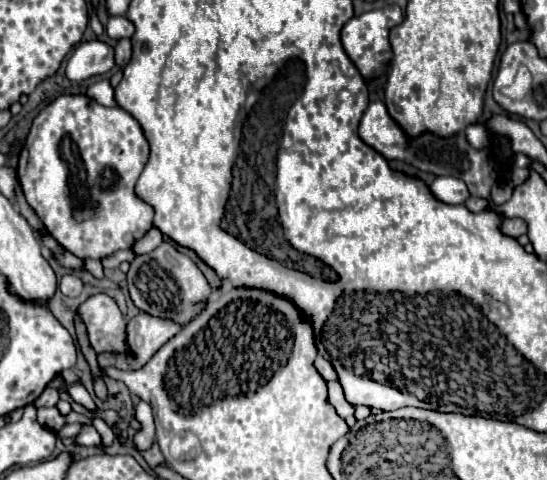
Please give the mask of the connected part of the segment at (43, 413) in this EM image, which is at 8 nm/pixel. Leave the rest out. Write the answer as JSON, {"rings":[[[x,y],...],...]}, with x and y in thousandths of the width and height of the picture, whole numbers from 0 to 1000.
{"rings":[[[68,850],[68,871],[71,871],[75,888],[82,888],[97,900],[108,900],[115,892],[115,871],[104,850]]]}

